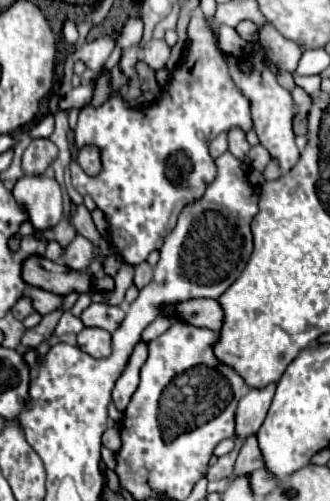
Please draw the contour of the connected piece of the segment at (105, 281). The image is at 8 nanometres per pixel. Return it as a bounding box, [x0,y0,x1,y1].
[22,256,114,296]

